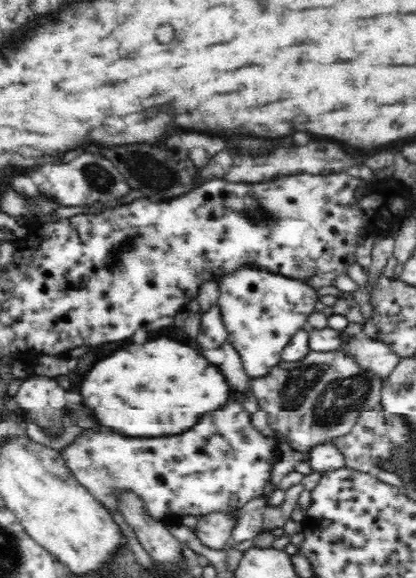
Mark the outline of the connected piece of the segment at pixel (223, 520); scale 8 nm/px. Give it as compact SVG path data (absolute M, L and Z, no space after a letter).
M212 512L209 515L197 517L195 534L201 544L213 550L222 550L226 545L232 545L232 530L237 522L237 514L233 512Z

